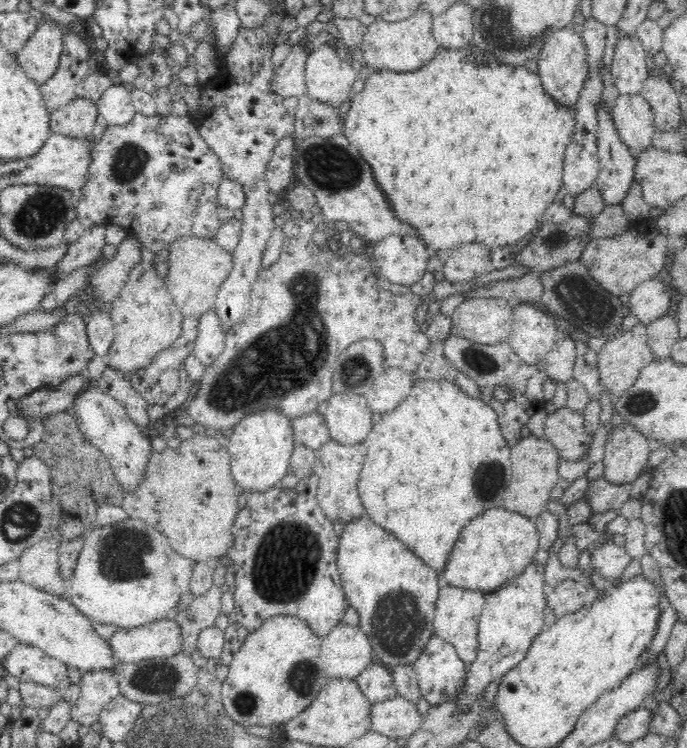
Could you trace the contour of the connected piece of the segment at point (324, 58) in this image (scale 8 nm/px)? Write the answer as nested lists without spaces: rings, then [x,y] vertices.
[[[327,34],[325,38],[320,38],[313,43],[315,47],[309,53],[306,62],[306,93],[320,102],[338,107],[342,102],[350,100],[351,85],[359,79],[359,75],[346,59],[338,55],[335,51],[336,47],[330,45],[332,40],[334,40],[333,36]]]

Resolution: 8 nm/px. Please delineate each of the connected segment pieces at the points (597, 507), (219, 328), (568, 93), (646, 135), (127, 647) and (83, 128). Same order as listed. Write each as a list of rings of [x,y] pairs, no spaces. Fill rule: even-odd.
[[[603,476],[592,480],[585,489],[584,497],[591,511],[602,514],[607,510],[616,510],[629,499],[633,482],[618,486],[608,482]]]
[[[203,309],[197,314],[200,323],[192,353],[206,367],[222,354],[226,332],[213,309]]]
[[[568,25],[562,30],[556,30],[554,34],[550,34],[546,38],[546,44],[537,56],[537,64],[537,74],[544,92],[551,96],[556,104],[564,108],[572,107],[578,100],[589,69],[585,43],[581,35],[577,34],[572,26]]]
[[[618,95],[611,115],[620,140],[633,151],[650,147],[657,131],[648,101],[641,95]]]
[[[158,619],[139,626],[118,628],[108,640],[117,663],[166,658],[182,650],[182,630],[176,620]]]
[[[70,98],[62,108],[49,112],[49,130],[72,138],[87,138],[94,128],[97,115],[95,102]]]

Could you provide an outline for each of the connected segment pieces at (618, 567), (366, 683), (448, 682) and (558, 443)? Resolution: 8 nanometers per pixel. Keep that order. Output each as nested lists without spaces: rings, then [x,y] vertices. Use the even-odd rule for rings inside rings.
[[[610,541],[606,544],[591,547],[592,560],[590,561],[591,572],[598,572],[602,578],[619,580],[628,563],[632,560],[625,547],[618,541]]]
[[[372,662],[354,680],[360,688],[362,695],[364,695],[371,704],[398,696],[392,672],[378,662]]]
[[[436,634],[431,636],[413,665],[421,698],[432,707],[445,704],[462,686],[468,666],[459,658],[453,644]]]
[[[568,406],[547,414],[544,438],[558,449],[562,458],[573,461],[578,461],[584,454],[588,454],[592,443],[592,435],[585,429],[583,413]]]

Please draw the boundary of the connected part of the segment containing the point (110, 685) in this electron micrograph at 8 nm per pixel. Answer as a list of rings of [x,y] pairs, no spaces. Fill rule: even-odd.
[[[91,671],[77,678],[81,692],[77,703],[71,707],[70,717],[82,726],[99,722],[100,712],[120,695],[115,671]]]

